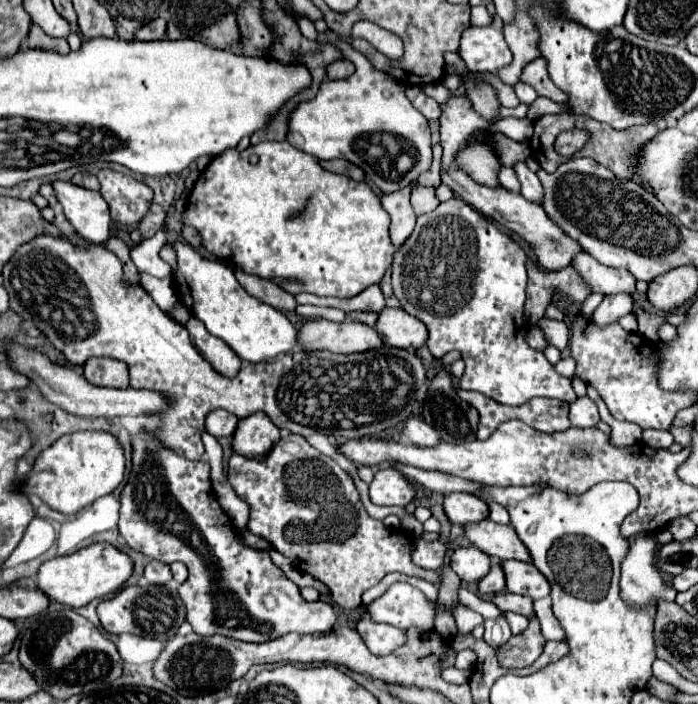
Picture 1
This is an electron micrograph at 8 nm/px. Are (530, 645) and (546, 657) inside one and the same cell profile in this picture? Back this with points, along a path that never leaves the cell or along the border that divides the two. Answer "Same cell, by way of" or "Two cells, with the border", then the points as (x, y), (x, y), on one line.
Two cells, with the border (517, 672), (522, 668), (529, 668), (541, 656), (546, 641)

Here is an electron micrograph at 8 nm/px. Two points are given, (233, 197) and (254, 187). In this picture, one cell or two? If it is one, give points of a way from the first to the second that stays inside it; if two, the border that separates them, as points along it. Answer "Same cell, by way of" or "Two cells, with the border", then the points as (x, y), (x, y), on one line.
Same cell, by way of (241, 185)

